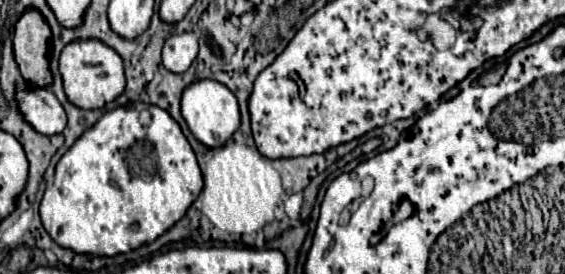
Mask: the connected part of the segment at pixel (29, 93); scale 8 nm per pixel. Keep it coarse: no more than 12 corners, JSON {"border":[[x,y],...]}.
{"border":[[23,88],[23,118],[45,136],[61,134],[67,116],[45,88]]}

